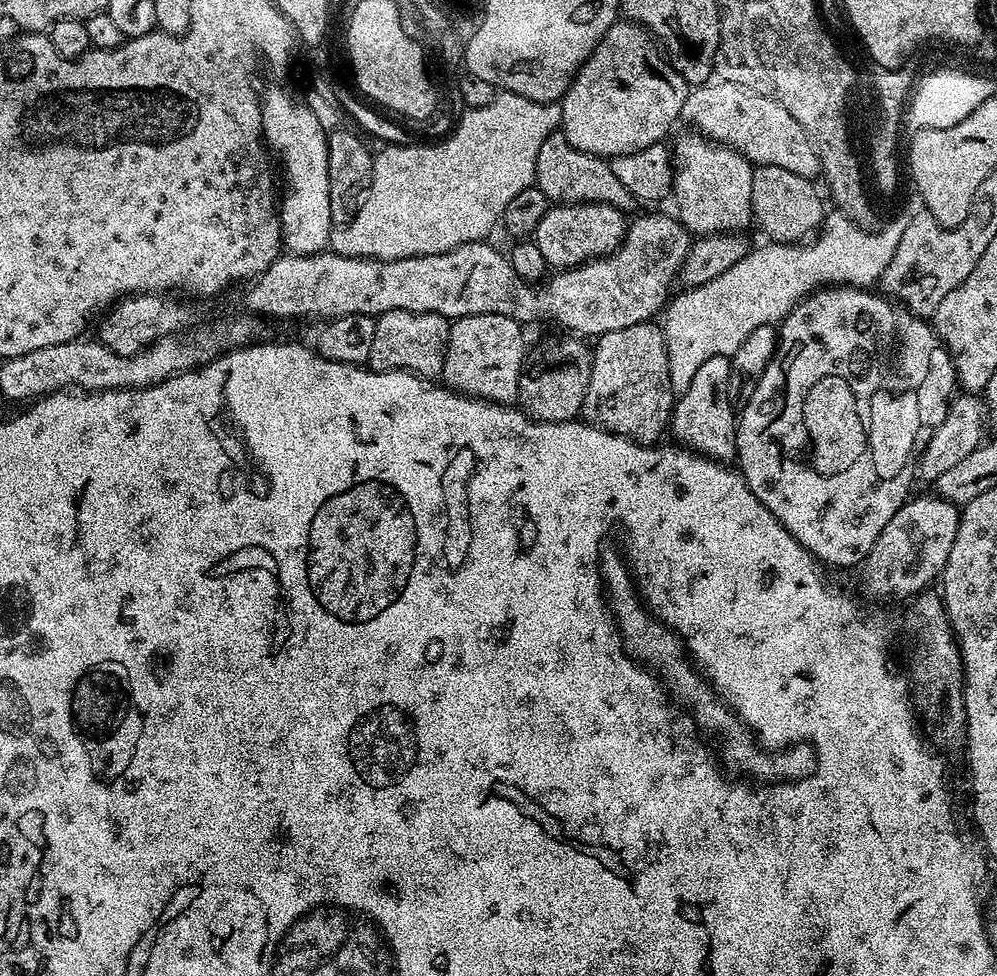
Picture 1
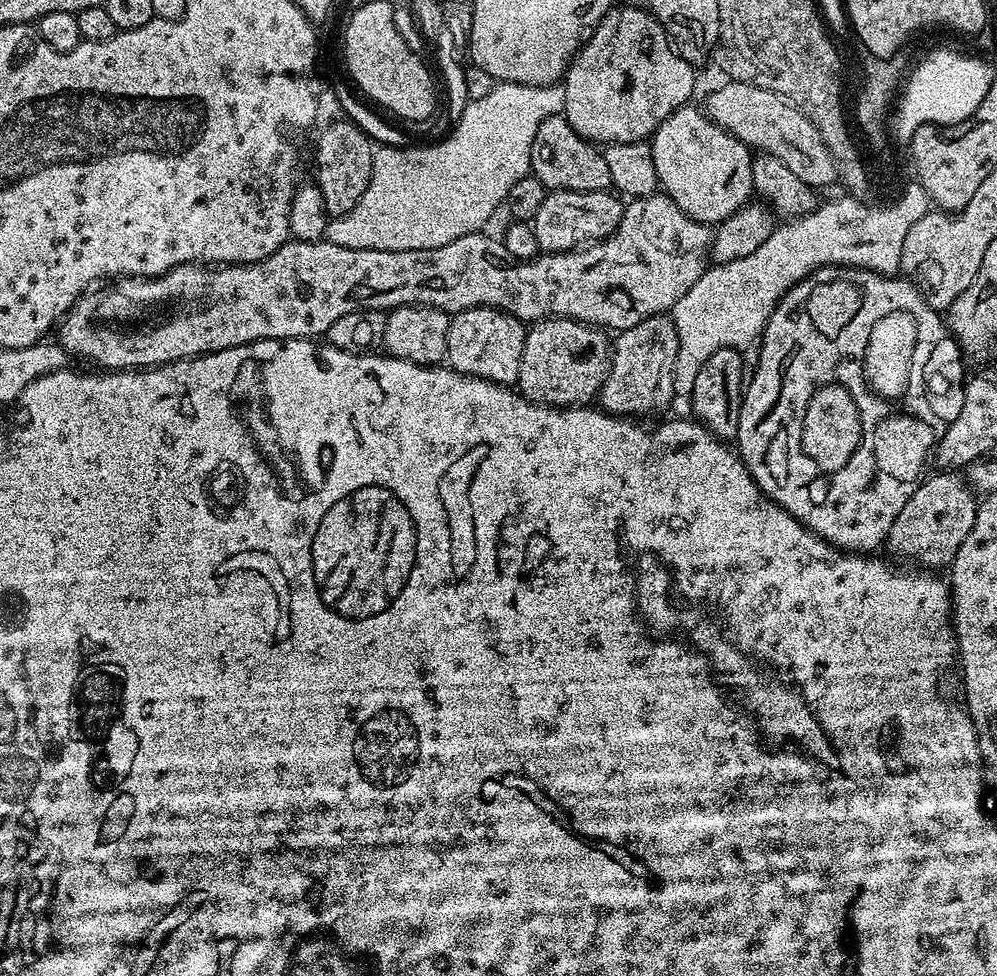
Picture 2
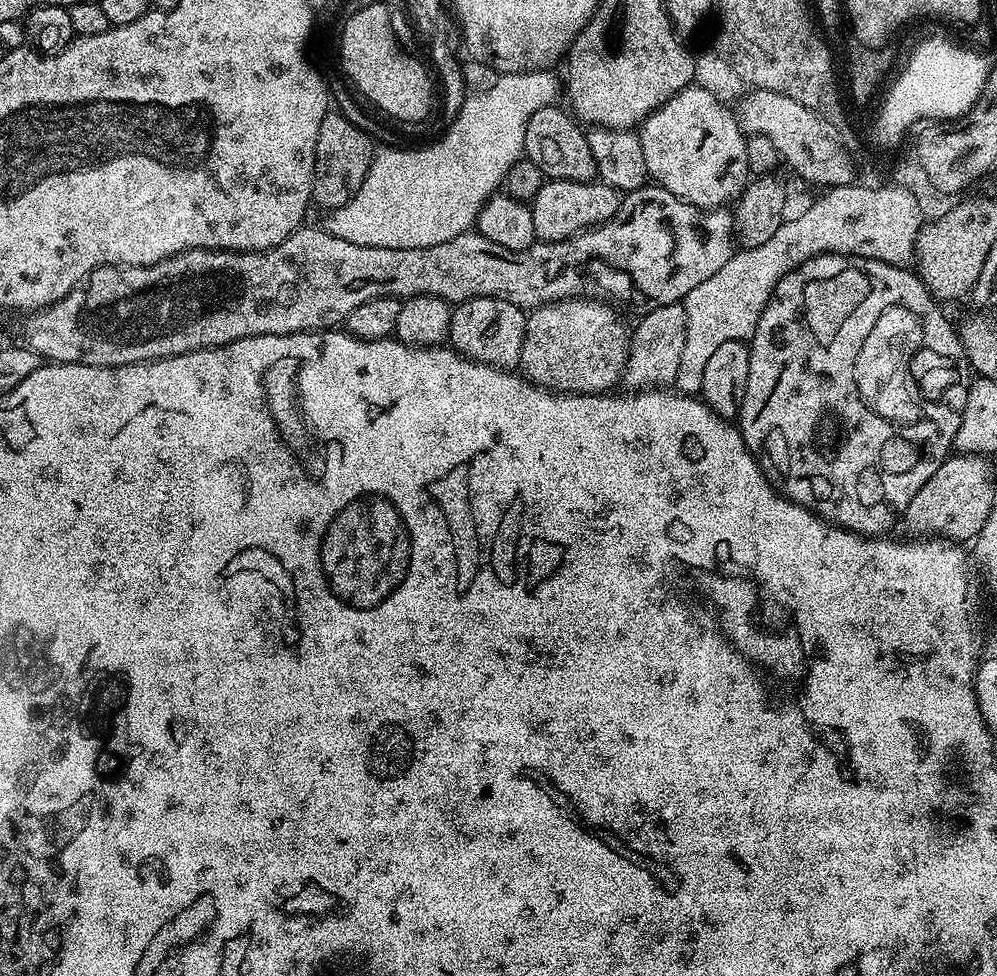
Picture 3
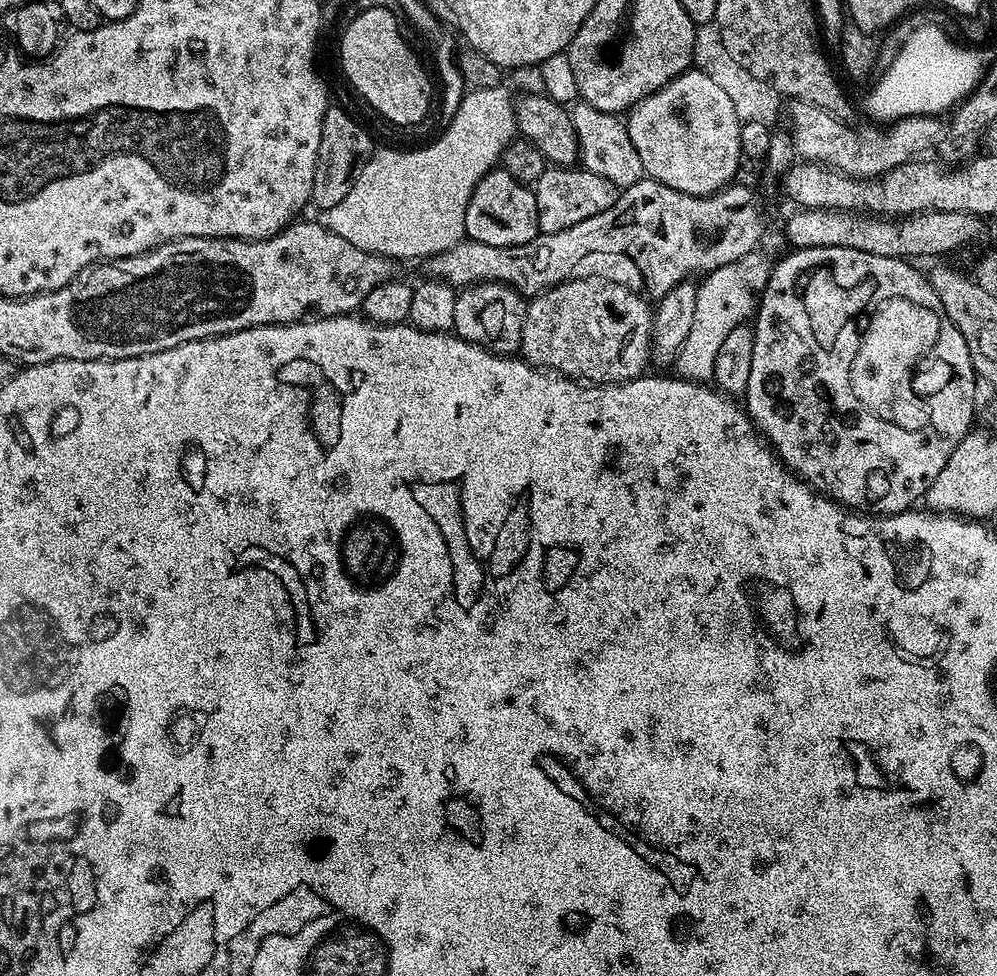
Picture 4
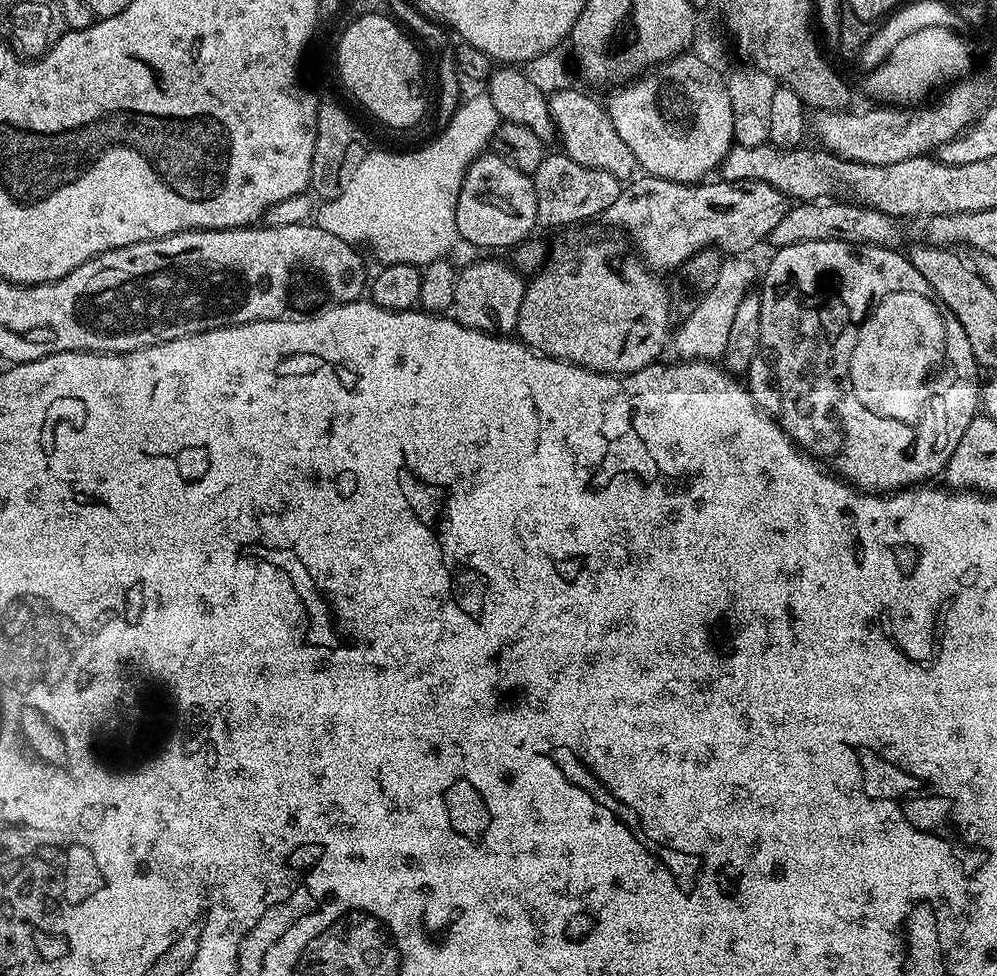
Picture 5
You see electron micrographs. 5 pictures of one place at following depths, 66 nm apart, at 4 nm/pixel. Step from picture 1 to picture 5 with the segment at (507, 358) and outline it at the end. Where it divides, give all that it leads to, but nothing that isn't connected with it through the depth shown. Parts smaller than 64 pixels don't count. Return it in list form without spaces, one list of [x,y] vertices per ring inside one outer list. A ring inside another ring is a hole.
[[[476,260],[456,273],[451,315],[462,326],[479,332],[515,333],[525,287],[525,277],[517,272],[511,263],[503,264],[500,260]]]

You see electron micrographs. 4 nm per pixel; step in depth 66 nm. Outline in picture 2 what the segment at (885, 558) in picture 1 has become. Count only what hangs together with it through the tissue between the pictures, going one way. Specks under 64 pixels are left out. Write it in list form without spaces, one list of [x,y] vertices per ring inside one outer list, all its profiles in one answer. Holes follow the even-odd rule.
[[[940,470],[935,474],[937,476],[929,480],[928,477],[921,479],[914,494],[910,494],[910,502],[898,510],[898,518],[894,518],[894,526],[888,531],[886,548],[904,560],[917,560],[920,563],[917,565],[940,570],[936,568],[951,565],[958,554],[958,546],[966,542],[970,526],[974,526],[978,500],[963,475],[952,470]]]

